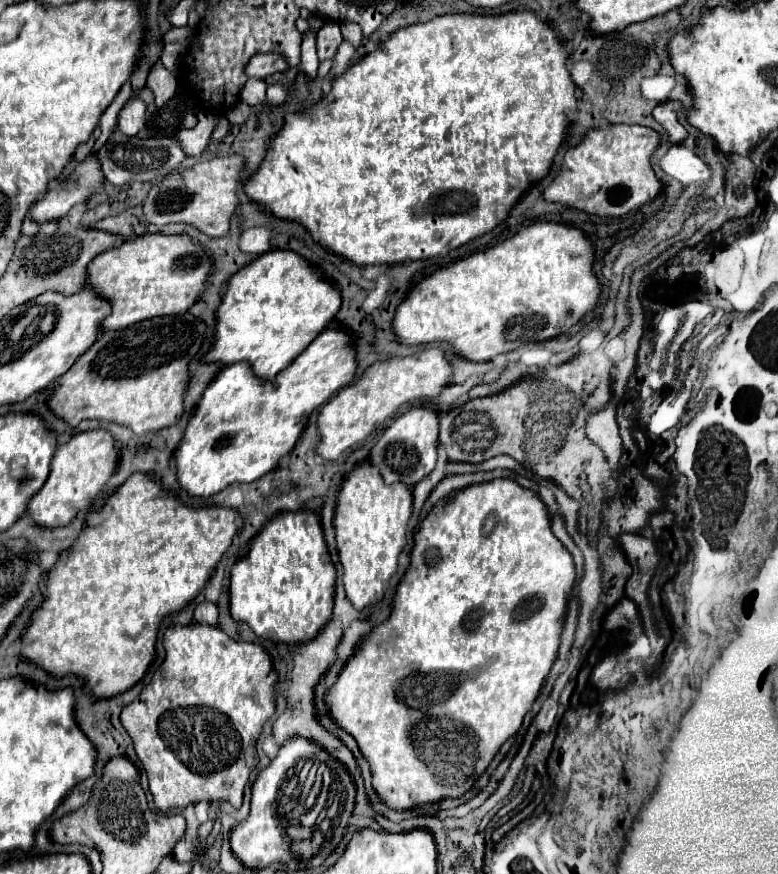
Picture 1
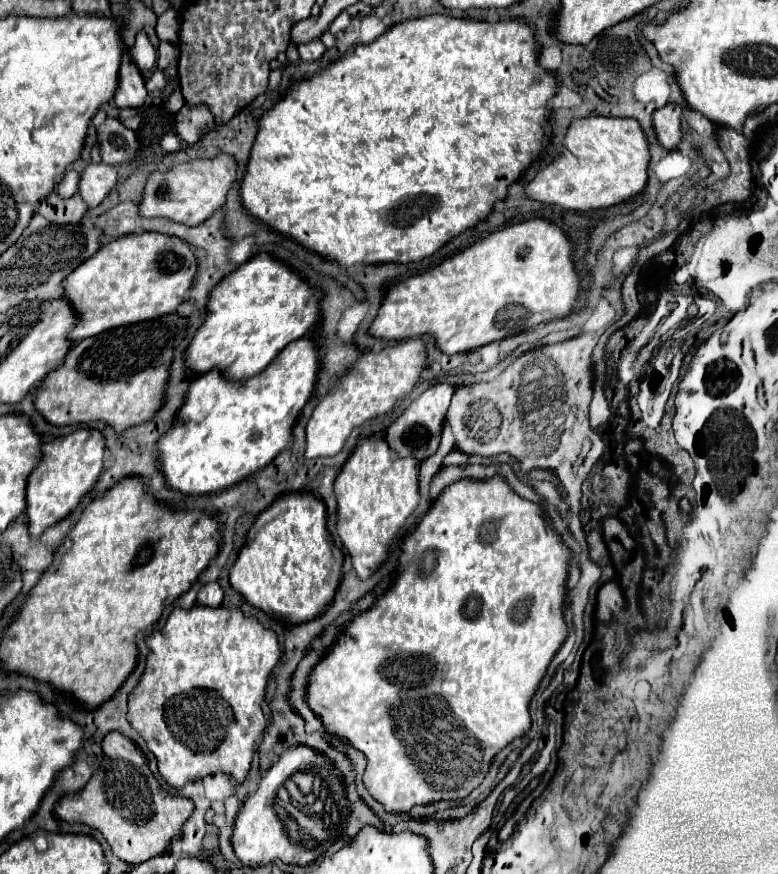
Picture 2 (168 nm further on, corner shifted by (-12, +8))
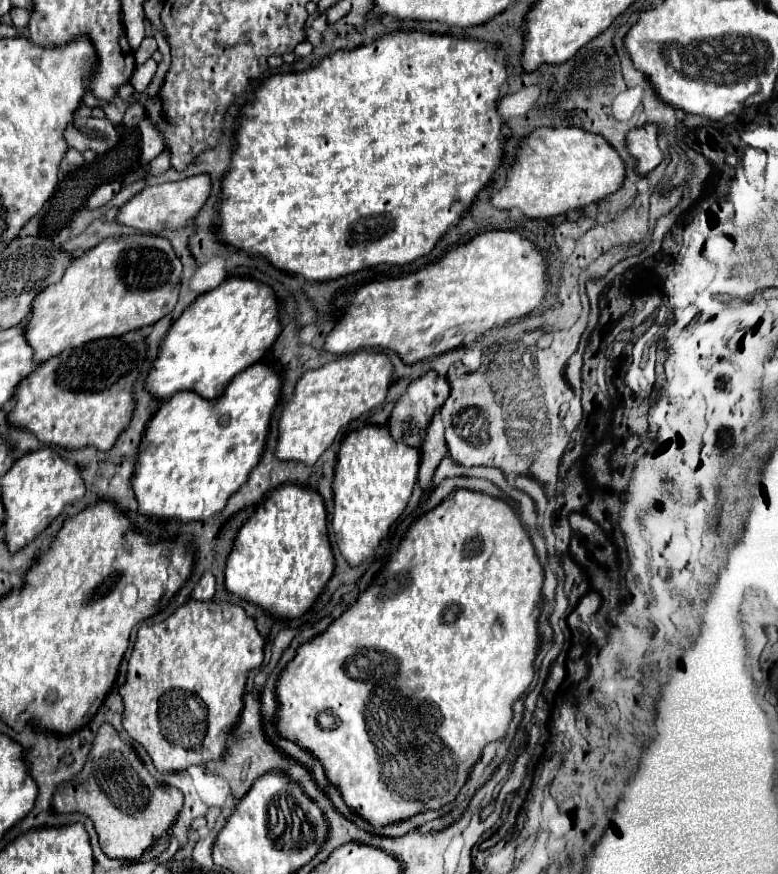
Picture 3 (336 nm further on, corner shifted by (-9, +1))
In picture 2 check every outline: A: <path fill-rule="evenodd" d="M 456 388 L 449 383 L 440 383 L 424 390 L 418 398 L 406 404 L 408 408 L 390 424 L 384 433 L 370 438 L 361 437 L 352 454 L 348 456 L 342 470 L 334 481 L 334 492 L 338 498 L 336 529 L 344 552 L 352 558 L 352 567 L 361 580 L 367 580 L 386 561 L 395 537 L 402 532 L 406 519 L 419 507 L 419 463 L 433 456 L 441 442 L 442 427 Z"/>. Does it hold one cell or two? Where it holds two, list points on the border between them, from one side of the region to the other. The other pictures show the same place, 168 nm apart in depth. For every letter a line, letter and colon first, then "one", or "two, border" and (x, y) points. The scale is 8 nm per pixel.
A: two, border (384, 433), (385, 440), (392, 449), (400, 456), (411, 455), (418, 463)

